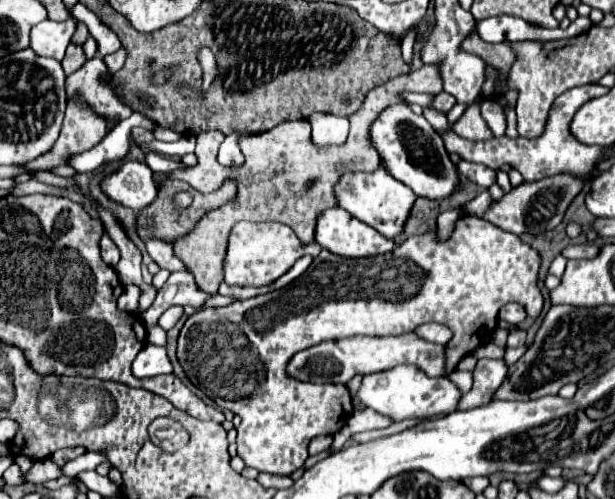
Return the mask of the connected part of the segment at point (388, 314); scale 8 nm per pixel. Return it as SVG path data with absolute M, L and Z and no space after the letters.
M467 214L455 222L449 240L439 242L437 230L429 230L425 234L409 236L395 250L375 258L339 258L329 250L321 250L317 242L301 242L295 232L281 222L237 222L229 234L223 278L229 286L265 286L283 276L301 256L307 254L319 256L311 262L305 274L301 274L289 286L273 290L267 296L233 302L227 308L195 312L181 328L177 346L177 358L187 378L211 400L215 400L217 406L241 416L241 424L237 428L237 454L243 458L243 462L251 468L257 468L259 472L269 472L275 476L289 476L293 470L301 468L309 456L309 442L315 436L339 432L353 414L351 396L345 386L305 384L287 376L285 366L295 352L315 346L323 340L339 340L357 334L397 336L413 332L421 324L437 322L445 324L455 334L447 344L447 370L453 372L465 354L471 354L475 348L491 340L501 306L517 302L531 318L537 318L543 308L543 296L537 288L537 272L541 262L539 254L529 244L521 242L519 236L493 226L483 218Z

